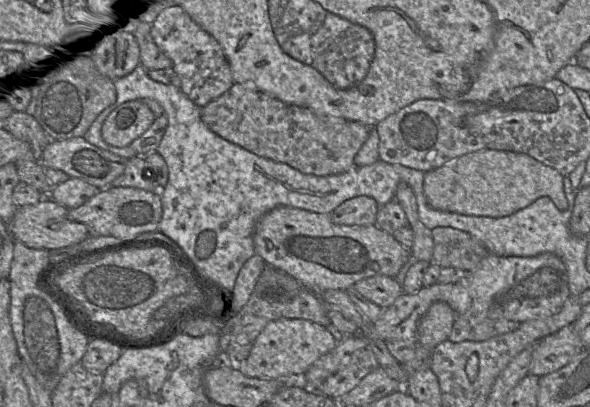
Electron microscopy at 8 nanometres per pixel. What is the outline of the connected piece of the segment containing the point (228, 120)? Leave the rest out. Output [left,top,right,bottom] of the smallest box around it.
[200,82,371,176]

